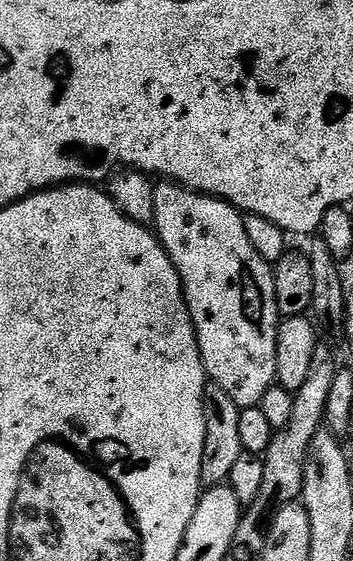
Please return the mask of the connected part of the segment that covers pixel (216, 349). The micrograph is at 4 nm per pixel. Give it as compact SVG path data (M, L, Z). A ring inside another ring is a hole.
M161 180L154 185L155 216L152 225L161 239L161 247L171 256L171 264L179 272L181 287L191 312L193 327L197 333L199 352L203 360L206 379L212 385L223 388L231 400L242 408L260 406L265 393L276 383L275 348L279 315L275 300L273 266L255 252L247 237L242 211L236 210L222 198L189 190L172 180Z

